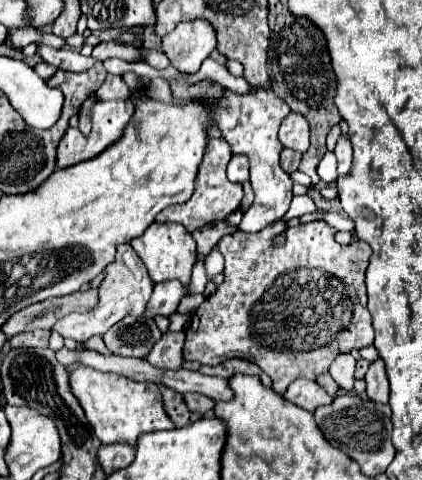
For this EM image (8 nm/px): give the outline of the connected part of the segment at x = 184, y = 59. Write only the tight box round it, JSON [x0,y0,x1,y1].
[163,20,215,74]

